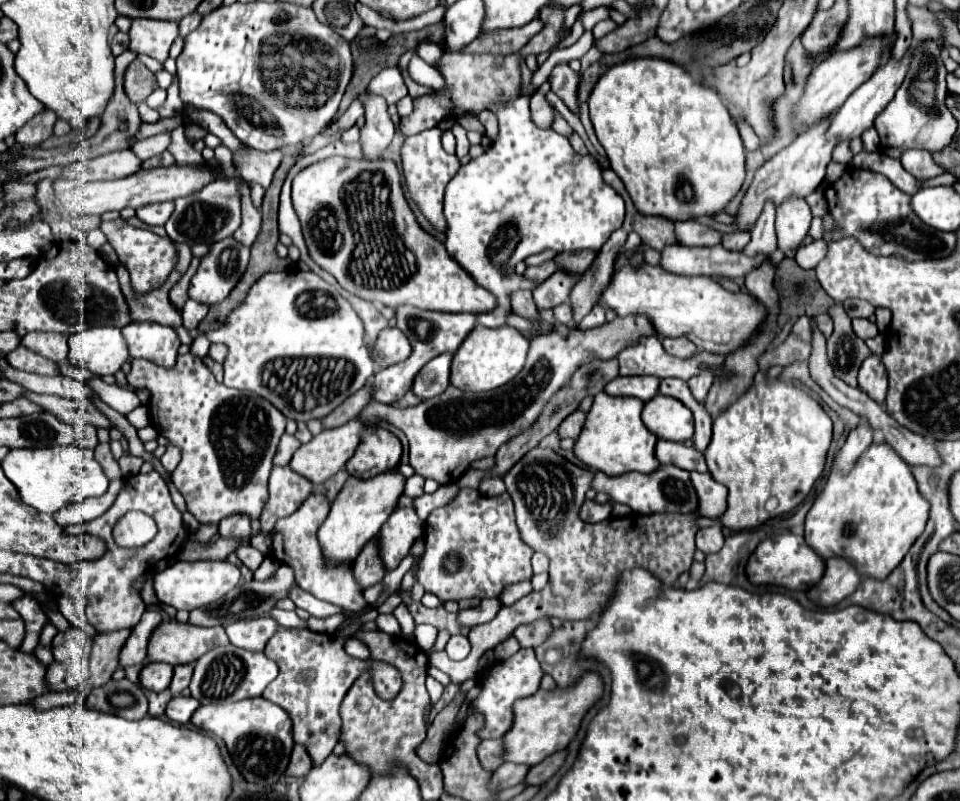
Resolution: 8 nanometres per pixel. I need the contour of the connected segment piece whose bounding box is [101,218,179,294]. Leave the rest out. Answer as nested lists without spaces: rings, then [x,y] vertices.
[[[117,218],[117,220],[111,220],[111,222],[103,222],[101,230],[107,236],[109,244],[115,248],[121,264],[129,270],[131,286],[133,286],[133,290],[137,294],[147,294],[149,290],[155,290],[157,286],[163,286],[163,282],[167,280],[167,276],[171,274],[171,270],[175,268],[175,264],[179,260],[177,248],[171,242],[171,238],[157,236],[151,230],[133,228],[123,218]]]

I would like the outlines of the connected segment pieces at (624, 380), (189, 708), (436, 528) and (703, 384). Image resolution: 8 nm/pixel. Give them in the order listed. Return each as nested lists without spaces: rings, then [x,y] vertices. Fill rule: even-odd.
[[[617,376],[605,386],[605,392],[609,396],[635,396],[647,402],[659,392],[659,382],[655,376]]]
[[[179,696],[179,698],[173,698],[169,704],[167,704],[167,716],[169,720],[177,722],[177,724],[187,724],[193,716],[193,712],[199,708],[199,702],[191,696]]]
[[[459,490],[457,498],[447,506],[437,508],[425,522],[425,554],[417,566],[415,578],[425,588],[425,592],[435,594],[441,602],[461,600],[461,598],[495,598],[507,584],[529,580],[533,550],[521,540],[515,524],[513,502],[509,494],[485,496],[479,490]]]
[[[703,364],[703,366],[701,366],[701,372],[699,372],[697,376],[693,376],[693,378],[689,378],[687,384],[689,384],[693,396],[695,396],[699,402],[705,400],[705,394],[709,392],[709,386],[713,384],[713,372],[711,372],[711,368]]]

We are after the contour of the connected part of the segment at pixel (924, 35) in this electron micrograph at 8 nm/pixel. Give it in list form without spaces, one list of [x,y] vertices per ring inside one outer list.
[[[907,6],[907,12],[909,12],[911,24],[913,24],[913,38],[915,40],[927,40],[927,38],[933,40],[935,38],[943,46],[941,30],[933,18],[933,12],[929,12],[927,8],[917,8],[917,6]]]

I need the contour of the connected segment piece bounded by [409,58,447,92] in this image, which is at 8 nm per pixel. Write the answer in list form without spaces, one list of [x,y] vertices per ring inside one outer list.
[[[411,58],[411,62],[409,62],[409,76],[411,76],[417,84],[431,86],[431,88],[435,88],[437,92],[447,88],[445,78],[443,78],[433,66],[429,66],[429,64],[427,64],[425,60],[421,60],[421,58]]]

